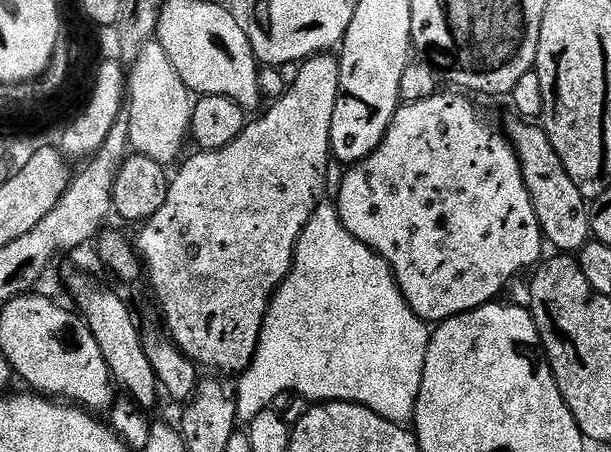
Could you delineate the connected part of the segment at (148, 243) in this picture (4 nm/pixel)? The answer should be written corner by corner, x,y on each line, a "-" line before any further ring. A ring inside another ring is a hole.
324,51
308,57
302,62
297,71
297,79
287,87
285,92
270,102
267,110
264,108
258,114
259,118
248,120
243,126
241,135
229,143
229,147
220,149
208,149
206,151
195,151
195,154
184,160
178,166
179,174
170,178
165,195
165,204
157,215
153,215
142,226
137,240
137,252
141,258
142,268
145,270
145,277
151,280
151,289
159,300
159,309
163,312
162,324
169,334
175,346
185,356
194,361
196,366
204,370
216,369
219,373
232,373
238,375
244,373
253,359
253,355
259,349
259,336
267,309
271,306
271,298
279,284
287,278
287,272
291,270
291,264
295,262
295,248
297,239
309,223
313,211
324,200
327,189
327,164
332,164
333,154
331,152
331,128
333,127
333,107
337,107
337,95
341,83
341,71
339,70
339,58
334,52

